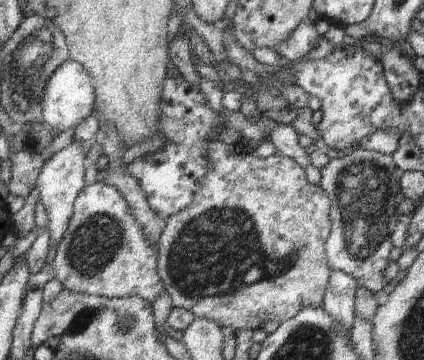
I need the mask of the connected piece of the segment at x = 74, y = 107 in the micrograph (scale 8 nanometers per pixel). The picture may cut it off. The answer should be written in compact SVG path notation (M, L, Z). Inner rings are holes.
M68 59L50 78L44 92L44 123L48 123L54 132L74 130L82 120L92 116L97 107L96 86L92 74L79 62Z

